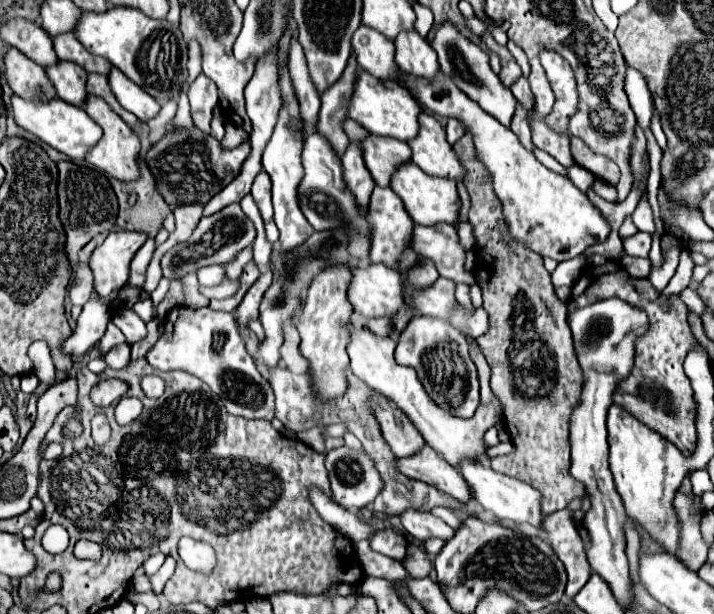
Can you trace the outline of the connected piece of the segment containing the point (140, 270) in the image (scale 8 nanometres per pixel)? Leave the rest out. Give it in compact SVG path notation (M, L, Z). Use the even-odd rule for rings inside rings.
M148 239L136 253L134 261L132 261L132 267L130 267L130 279L128 279L128 285L138 285L142 287L144 283L144 273L146 273L146 267L154 255L154 249L156 249L156 241L154 239Z

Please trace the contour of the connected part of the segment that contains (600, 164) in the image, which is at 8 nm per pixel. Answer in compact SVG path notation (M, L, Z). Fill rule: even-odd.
M572 137L570 141L570 151L572 151L572 159L588 169L592 175L600 177L602 181L610 183L610 185L616 185L618 179L620 179L620 171L616 171L616 165L612 165L612 161L604 155L596 155L592 153L582 141L578 141L576 137Z

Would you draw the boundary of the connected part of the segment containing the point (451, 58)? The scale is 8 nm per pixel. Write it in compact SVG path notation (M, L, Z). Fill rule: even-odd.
M444 21L444 25L438 25L434 39L430 41L430 47L438 53L438 63L442 67L442 73L450 77L462 93L466 93L472 101L476 101L486 113L496 117L502 125L510 125L510 119L516 109L516 99L510 89L502 85L498 75L490 69L488 53L482 51L478 45L474 45L470 39L466 39L452 21Z

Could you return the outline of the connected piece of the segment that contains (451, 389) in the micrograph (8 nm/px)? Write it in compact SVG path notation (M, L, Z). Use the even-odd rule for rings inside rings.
M422 315L414 317L398 339L396 361L416 369L418 379L422 381L426 393L438 407L456 413L456 417L474 415L480 403L478 373L468 355L468 341L458 329L434 317L422 317Z

